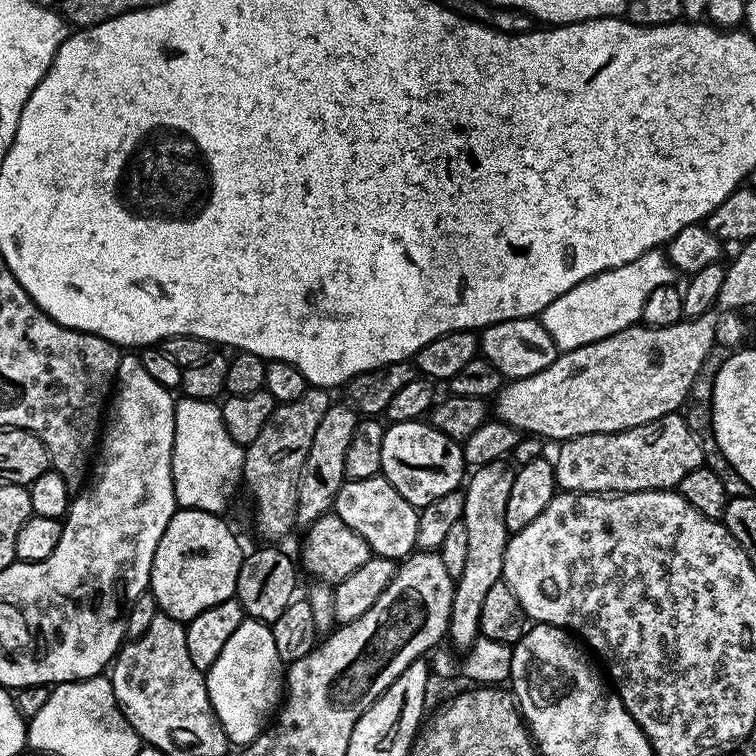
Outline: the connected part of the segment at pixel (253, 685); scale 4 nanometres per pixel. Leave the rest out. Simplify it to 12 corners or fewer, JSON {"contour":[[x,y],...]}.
{"contour":[[246,618],[206,673],[229,745],[252,744],[282,703],[274,634]]}

